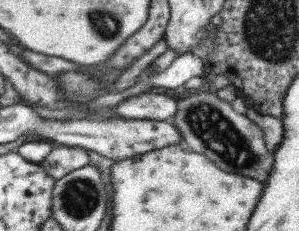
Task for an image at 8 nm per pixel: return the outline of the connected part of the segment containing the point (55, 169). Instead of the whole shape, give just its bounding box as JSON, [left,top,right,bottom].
[41,146,91,180]

